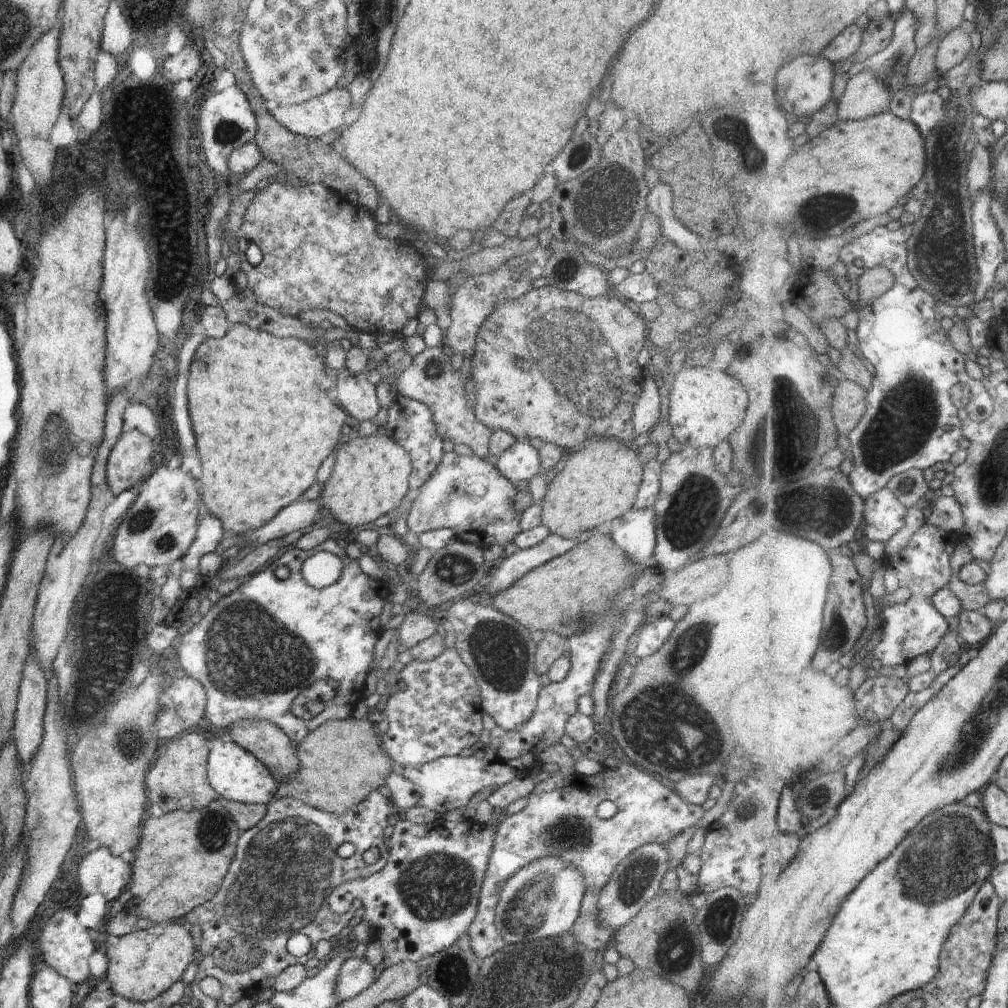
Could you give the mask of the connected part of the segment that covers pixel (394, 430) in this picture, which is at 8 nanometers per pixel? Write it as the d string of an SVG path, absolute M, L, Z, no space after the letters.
M398 393L394 396L394 400L390 402L390 407L387 411L388 418L385 425L381 427L381 432L406 449L406 452L410 455L412 465L412 472L409 476L409 488L419 489L436 470L444 454L443 440L438 434L434 413L423 402L403 397Z

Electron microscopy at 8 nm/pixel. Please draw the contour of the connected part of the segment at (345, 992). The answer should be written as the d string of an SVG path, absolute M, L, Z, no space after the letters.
M351 955L341 964L335 984L337 1002L354 998L374 982L374 967L364 957Z

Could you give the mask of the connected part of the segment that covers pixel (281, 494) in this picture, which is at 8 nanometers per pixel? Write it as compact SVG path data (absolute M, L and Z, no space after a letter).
M233 323L222 338L207 337L198 346L190 364L186 390L196 446L202 456L198 489L203 504L220 519L227 535L256 530L285 506L298 501L317 481L320 464L334 454L342 426L351 418L330 400L332 389L322 384L324 363L307 341L280 338L242 323Z

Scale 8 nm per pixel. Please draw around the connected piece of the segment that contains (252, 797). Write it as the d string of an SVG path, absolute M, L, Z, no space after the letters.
M226 737L212 739L209 743L207 779L222 799L255 805L269 803L279 786L279 782L263 762Z

